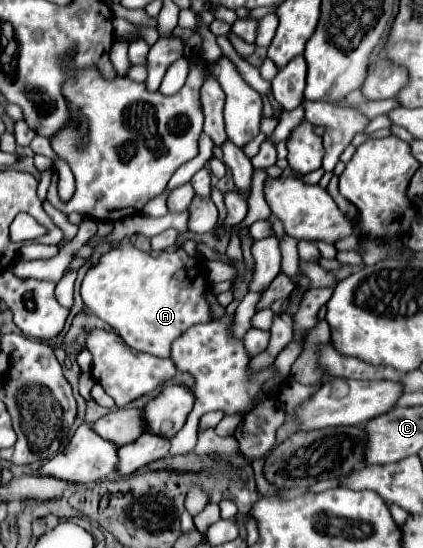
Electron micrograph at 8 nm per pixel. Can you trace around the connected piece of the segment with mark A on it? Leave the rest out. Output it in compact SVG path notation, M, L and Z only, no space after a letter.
M135 246L113 248L101 256L99 264L85 274L81 284L83 302L95 316L107 322L131 348L153 354L157 358L169 358L173 340L181 336L187 328L211 320L209 302L203 298L207 290L209 290L209 280L205 266L195 258L189 258L183 248L165 250L159 256L141 252Z

